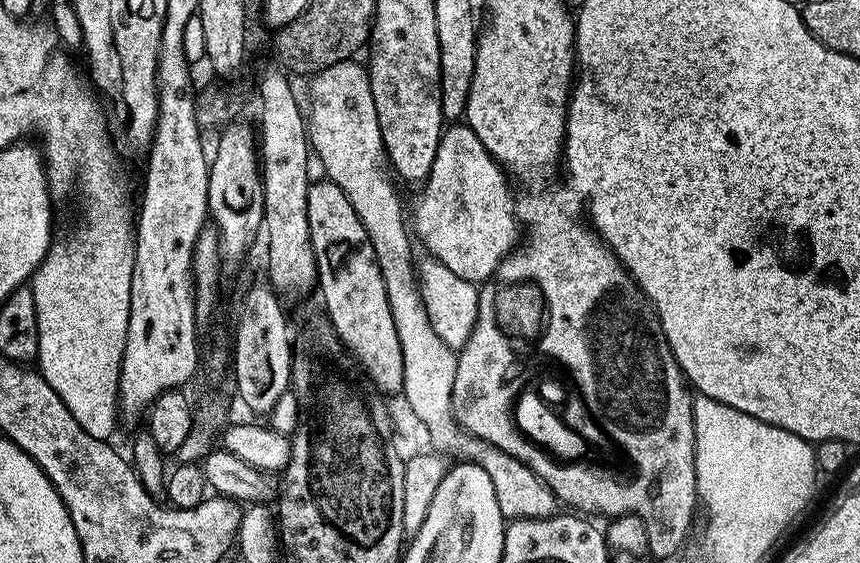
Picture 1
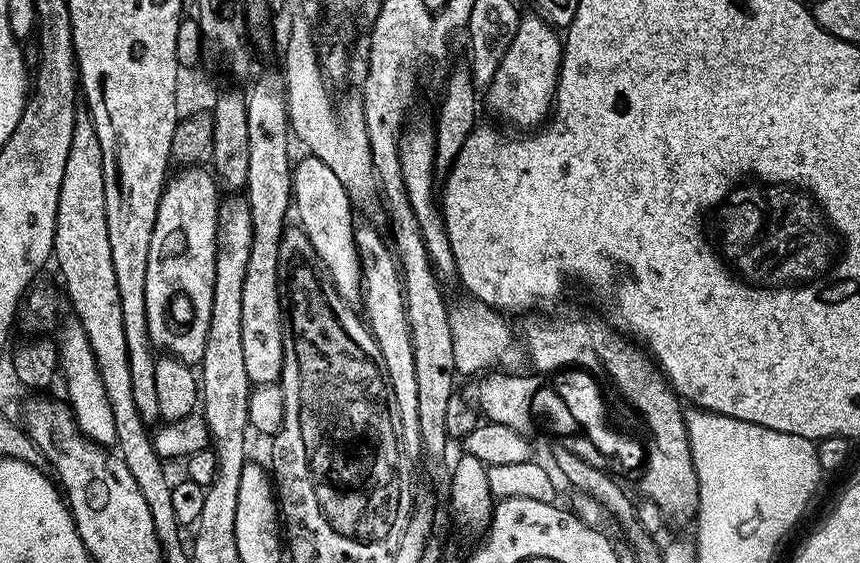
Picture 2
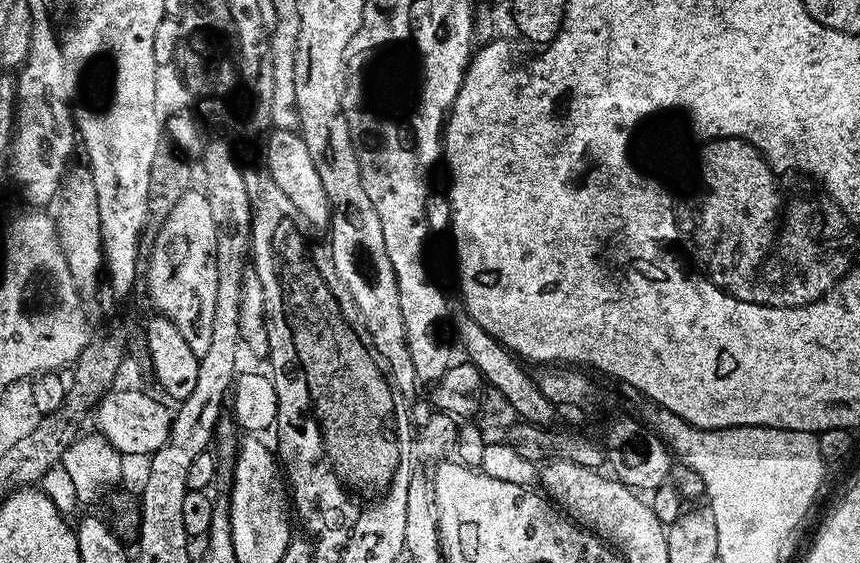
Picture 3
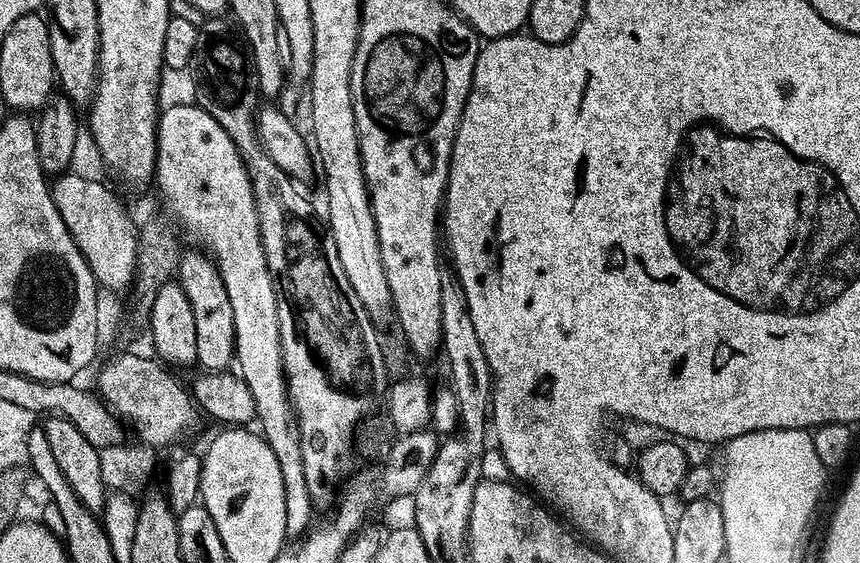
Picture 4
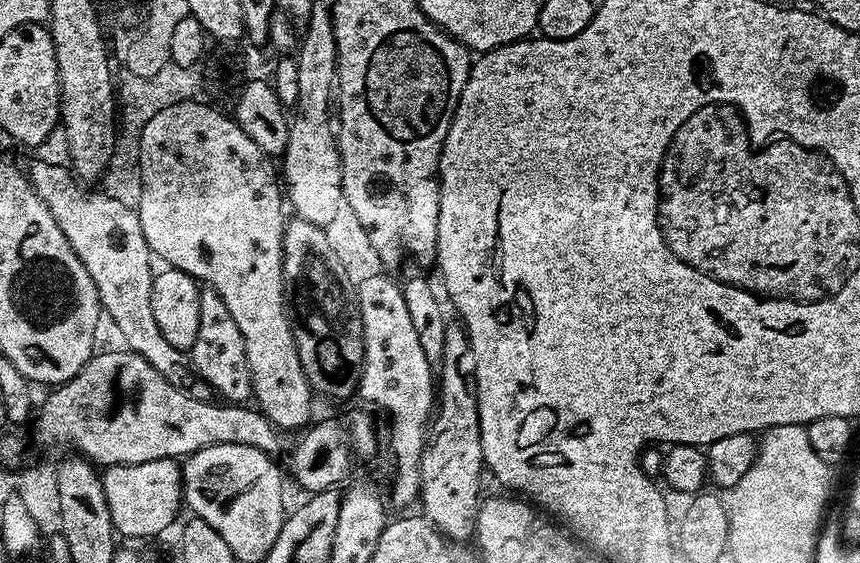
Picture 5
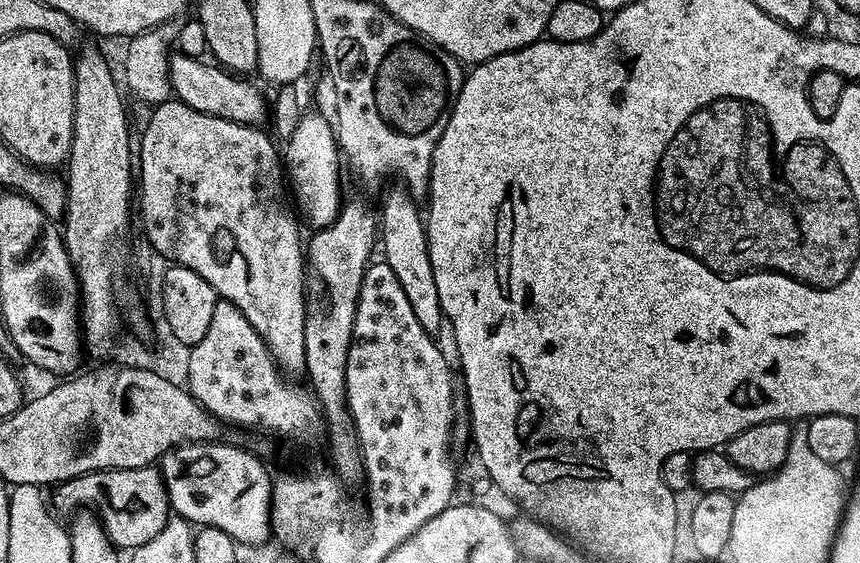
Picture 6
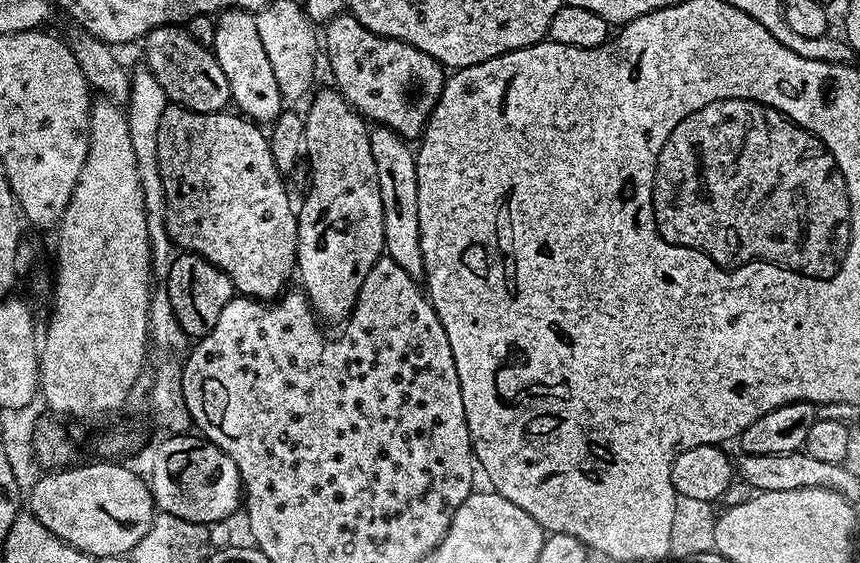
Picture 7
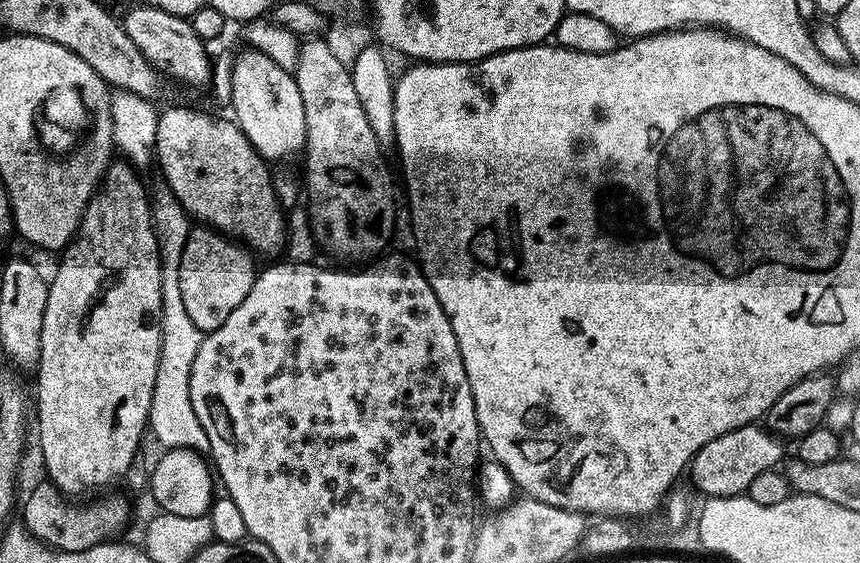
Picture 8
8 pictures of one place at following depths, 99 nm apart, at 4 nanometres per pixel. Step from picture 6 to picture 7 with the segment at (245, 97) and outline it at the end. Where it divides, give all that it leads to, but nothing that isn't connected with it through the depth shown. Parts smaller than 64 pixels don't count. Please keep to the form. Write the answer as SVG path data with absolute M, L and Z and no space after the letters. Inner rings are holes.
M167 24L143 37L144 60L147 70L158 78L158 86L166 90L173 105L188 108L191 112L223 112L232 104L230 82L222 74L216 55L204 48L189 34L187 27Z

